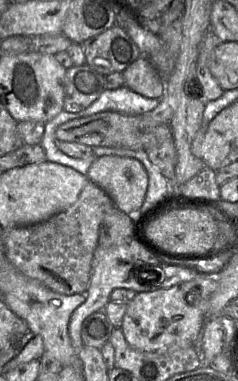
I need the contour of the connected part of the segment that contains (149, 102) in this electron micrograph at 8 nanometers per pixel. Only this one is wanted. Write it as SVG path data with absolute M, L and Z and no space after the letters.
M126 86L115 90L104 90L98 99L82 110L83 117L100 112L115 111L127 115L143 115L155 109L162 98L144 97Z

